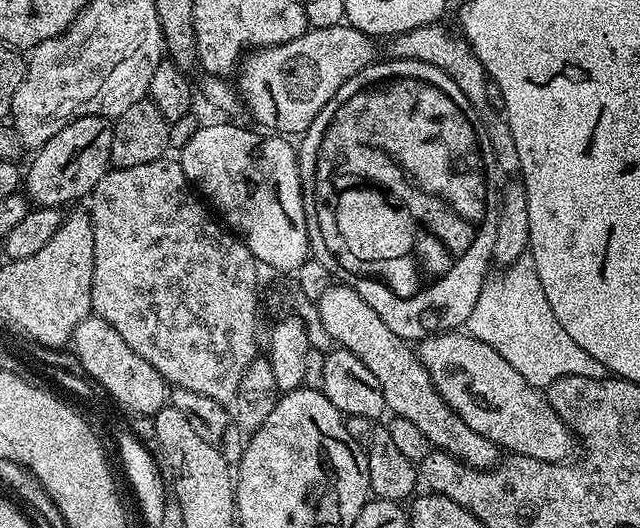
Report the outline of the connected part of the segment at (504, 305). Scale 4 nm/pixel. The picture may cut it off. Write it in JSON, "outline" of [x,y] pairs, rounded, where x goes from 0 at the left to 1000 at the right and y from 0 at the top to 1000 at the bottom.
{"outline":[[[814,485],[778,515],[783,515],[778,523],[770,519],[759,528],[736,595],[727,604],[725,619],[733,634],[748,648],[761,648],[767,663],[792,678],[792,686],[817,708],[820,722],[841,739],[856,737],[861,723],[888,712],[942,716],[953,710],[942,686],[923,678],[923,670],[873,617],[867,587],[861,587],[861,572],[855,572],[855,557],[848,557],[831,485]]]}

